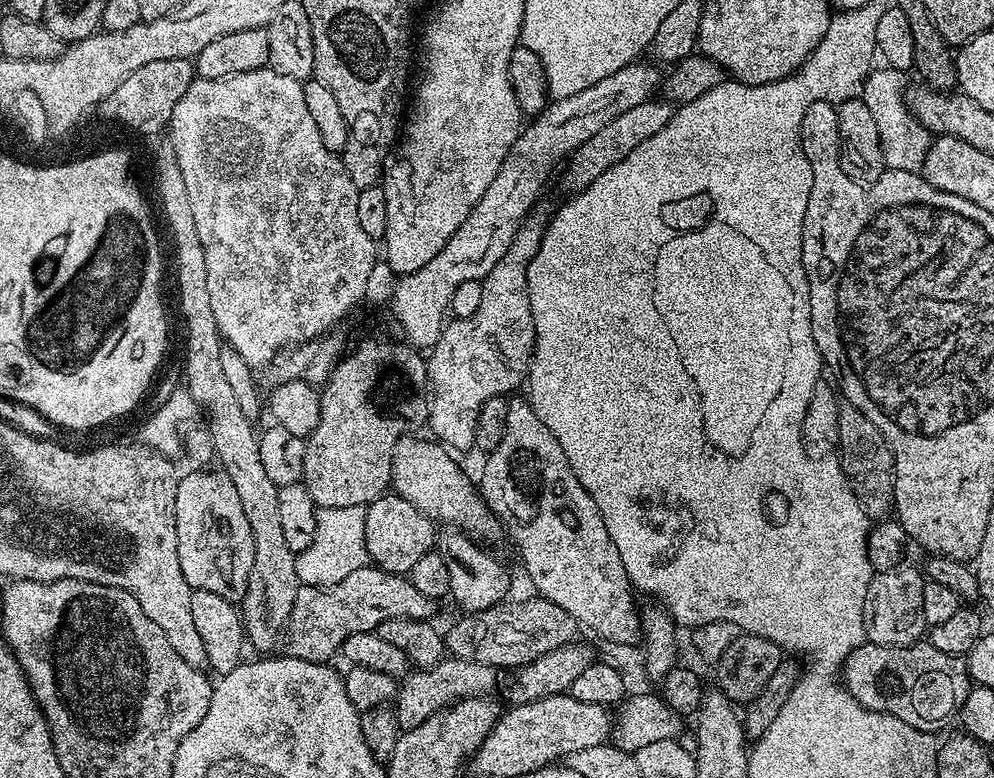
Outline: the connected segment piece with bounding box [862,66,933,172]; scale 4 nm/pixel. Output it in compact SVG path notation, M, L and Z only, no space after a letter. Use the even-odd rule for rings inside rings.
M873 67L864 83L862 98L870 110L870 115L874 118L874 123L878 125L878 138L882 138L885 165L891 170L920 172L924 167L924 159L933 137L928 129L922 126L922 122L914 118L914 114L908 108L906 89L910 81L904 76L907 75L898 68Z

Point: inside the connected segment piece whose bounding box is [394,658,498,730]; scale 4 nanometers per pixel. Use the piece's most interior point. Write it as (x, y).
(421, 693)

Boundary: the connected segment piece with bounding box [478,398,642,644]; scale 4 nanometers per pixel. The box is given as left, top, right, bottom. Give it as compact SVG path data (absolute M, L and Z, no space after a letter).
M524 398L514 399L508 400L506 434L502 434L502 442L498 442L496 449L487 453L484 473L480 480L478 476L481 496L500 521L506 536L508 532L516 543L520 560L543 599L562 606L581 629L589 628L594 635L612 644L632 644L635 640L637 643L642 636L637 593L626 574L626 566L622 566L622 558L618 558L618 546L614 546L594 498L590 498L586 486L578 482L570 462L566 462L566 454L562 454L558 438L554 438L546 422L534 414L531 403Z

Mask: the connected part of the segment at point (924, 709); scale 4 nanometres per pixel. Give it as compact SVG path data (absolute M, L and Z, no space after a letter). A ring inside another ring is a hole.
M871 642L859 644L844 659L842 683L864 708L888 712L894 718L902 718L902 722L930 733L935 733L944 720L951 716L953 719L959 713L968 692L974 687L964 656L942 654L942 650L927 642L907 644L904 648Z

